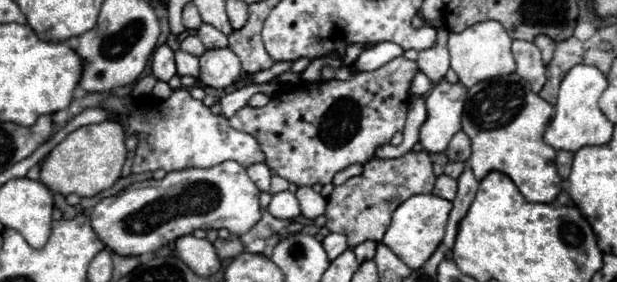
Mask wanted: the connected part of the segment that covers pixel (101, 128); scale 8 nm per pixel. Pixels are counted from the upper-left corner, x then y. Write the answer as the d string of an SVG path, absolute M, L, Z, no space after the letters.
M104 121L72 131L44 157L40 165L40 183L64 197L70 193L80 197L98 195L100 191L112 187L120 177L122 165L126 161L124 139L124 129L114 121Z

